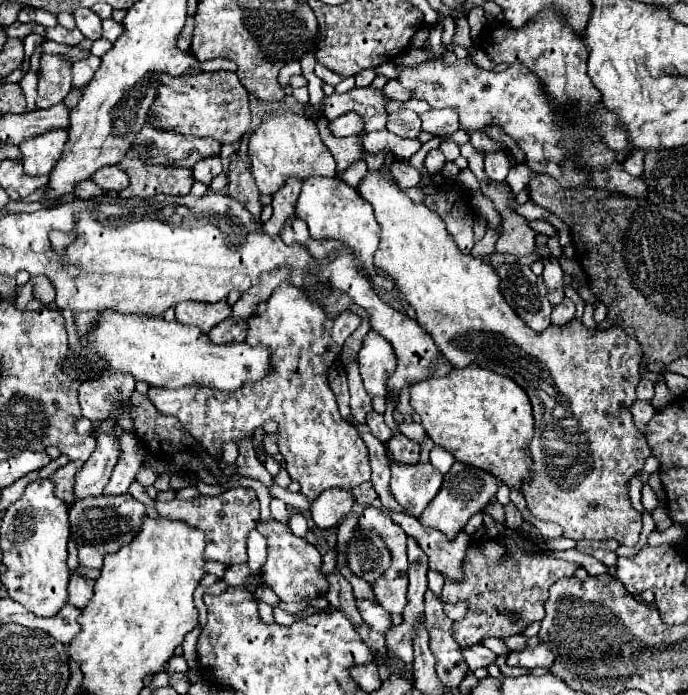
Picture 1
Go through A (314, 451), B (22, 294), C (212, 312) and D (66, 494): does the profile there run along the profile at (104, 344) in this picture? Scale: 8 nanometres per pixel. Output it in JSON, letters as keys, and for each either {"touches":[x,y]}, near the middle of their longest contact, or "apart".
{"A":{"touches":[220,389]},"B":"apart","C":{"touches":[193,325]},"D":"apart"}

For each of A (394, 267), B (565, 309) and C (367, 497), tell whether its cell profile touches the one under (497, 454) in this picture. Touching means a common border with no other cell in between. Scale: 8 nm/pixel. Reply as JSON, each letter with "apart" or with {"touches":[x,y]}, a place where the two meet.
{"A":{"touches":[530,404]},"B":"apart","C":"apart"}

